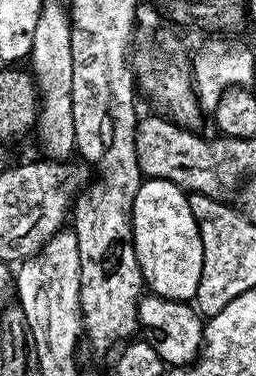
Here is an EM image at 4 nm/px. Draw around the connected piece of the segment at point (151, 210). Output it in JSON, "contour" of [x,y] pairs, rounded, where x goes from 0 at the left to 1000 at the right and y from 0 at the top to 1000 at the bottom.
{"contour":[[[563,479],[520,529],[512,612],[535,668],[535,699],[559,723],[570,766],[613,790],[641,790],[664,801],[742,803],[770,774],[770,753],[785,753],[793,649],[777,622],[777,588],[754,582],[754,561],[738,551],[734,516],[656,481]]]}

